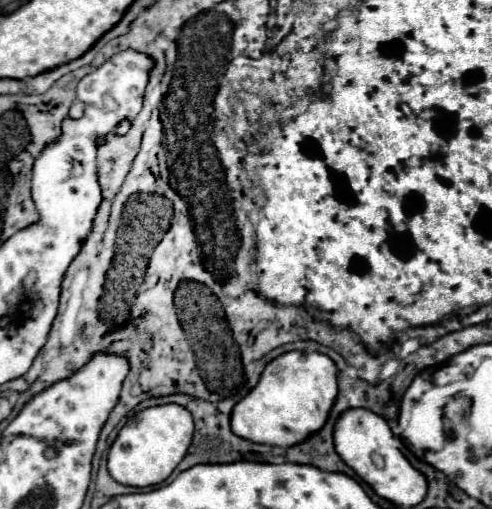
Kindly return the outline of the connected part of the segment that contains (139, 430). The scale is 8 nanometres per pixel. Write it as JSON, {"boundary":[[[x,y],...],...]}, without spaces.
{"boundary":[[[163,404],[147,408],[137,416],[133,416],[113,442],[107,462],[109,474],[121,484],[137,488],[161,484],[183,460],[191,444],[191,438],[193,438],[193,416],[189,410],[185,410],[179,404]]]}

